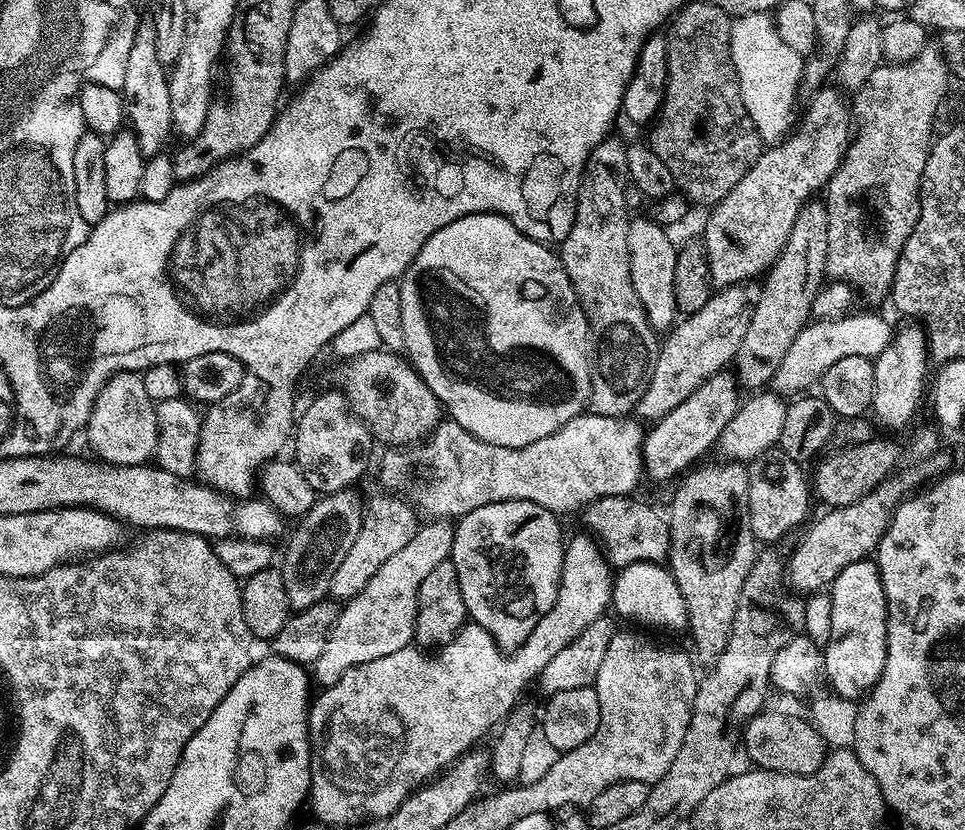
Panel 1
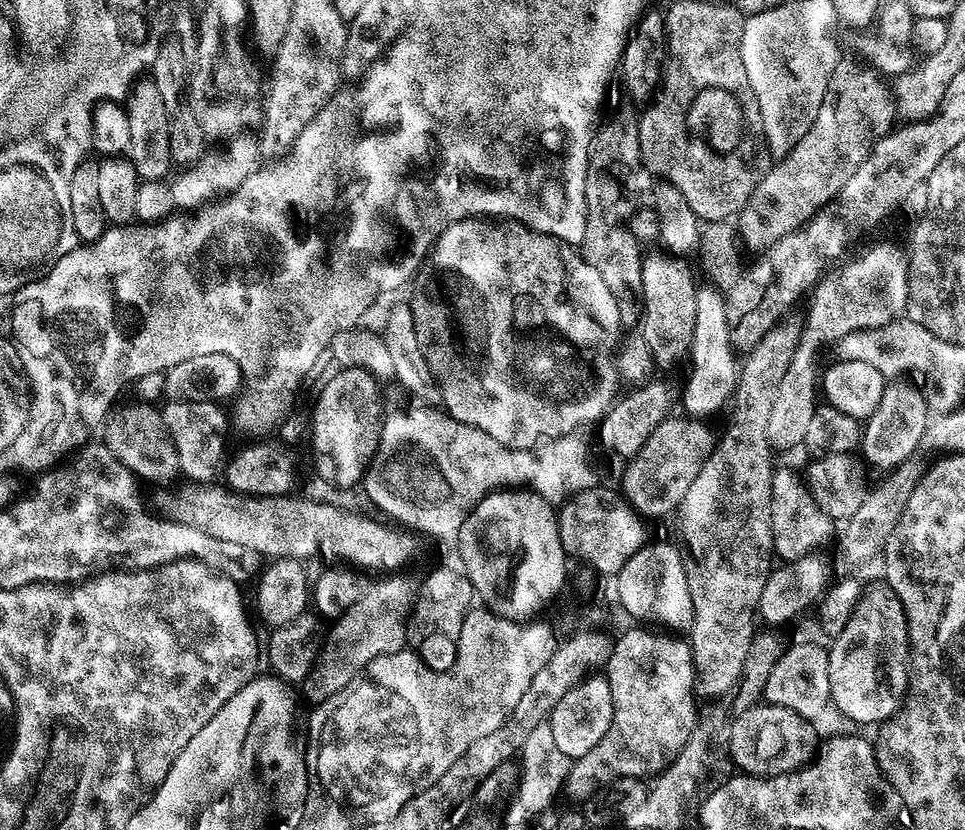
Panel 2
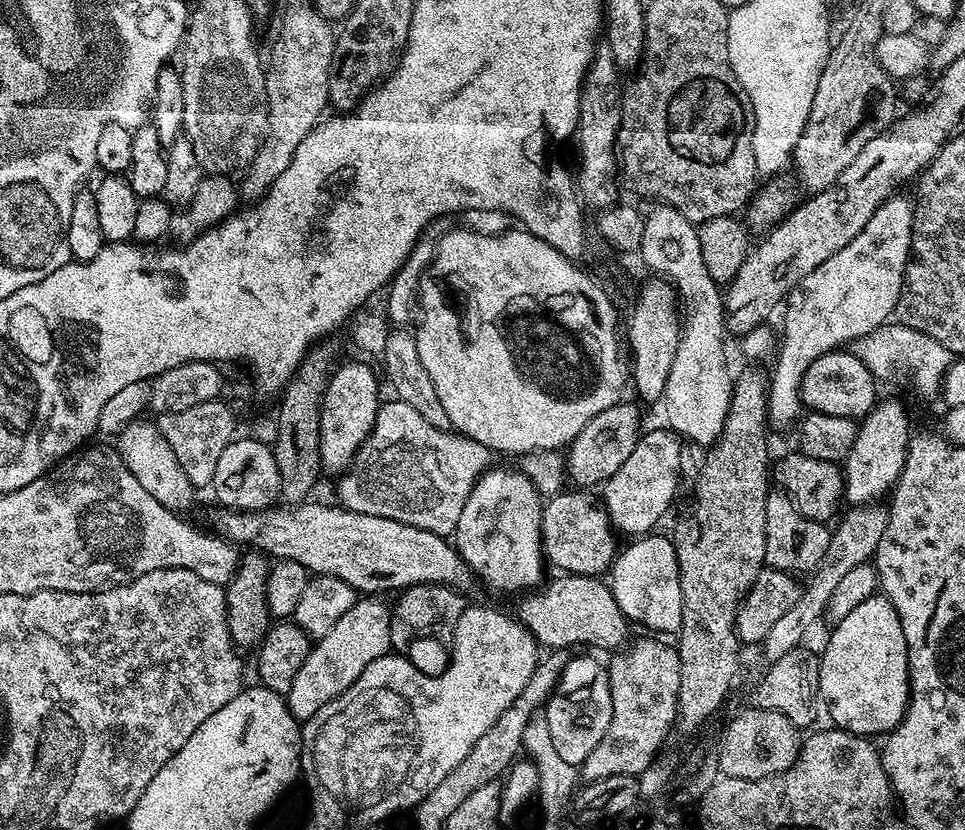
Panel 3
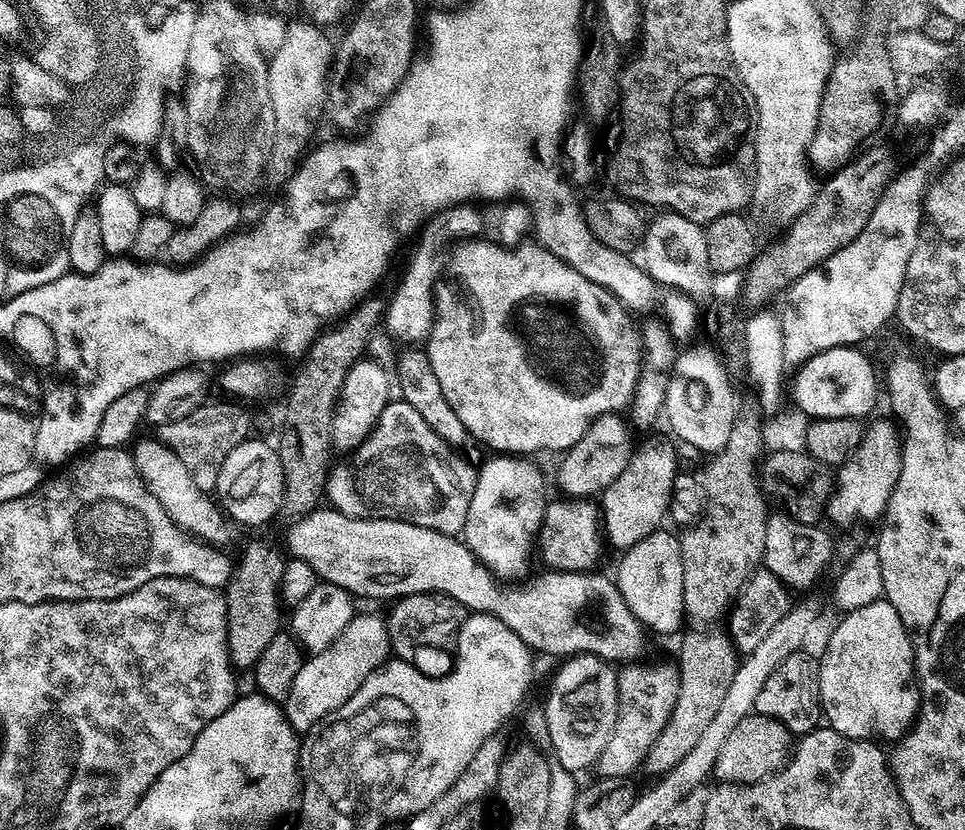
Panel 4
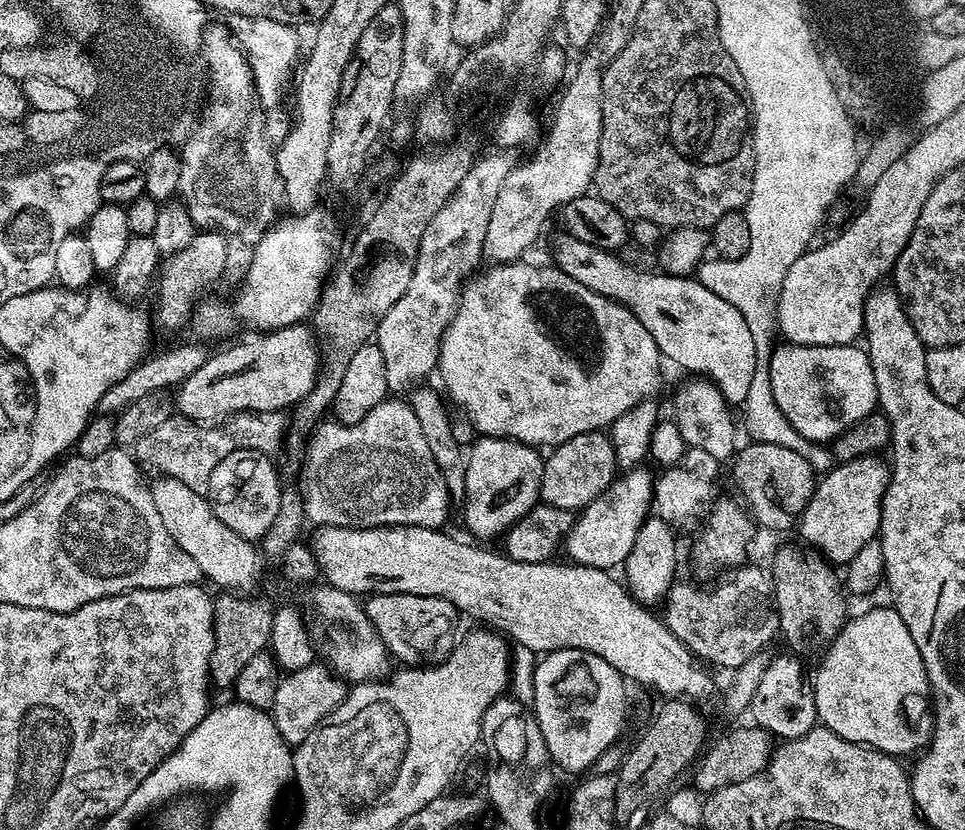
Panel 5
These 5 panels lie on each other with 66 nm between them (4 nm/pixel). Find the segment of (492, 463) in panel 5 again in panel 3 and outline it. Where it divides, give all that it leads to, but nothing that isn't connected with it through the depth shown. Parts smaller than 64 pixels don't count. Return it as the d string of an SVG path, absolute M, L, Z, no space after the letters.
M495 468L476 481L462 510L462 518L458 518L454 544L465 565L471 571L473 568L494 591L527 593L541 583L540 552L542 556L545 509L542 493L523 471L503 472Z

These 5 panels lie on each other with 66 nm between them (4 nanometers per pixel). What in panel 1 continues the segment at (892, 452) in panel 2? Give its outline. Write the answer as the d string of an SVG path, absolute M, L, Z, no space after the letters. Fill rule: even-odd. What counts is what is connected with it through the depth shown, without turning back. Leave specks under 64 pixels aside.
M904 328L895 333L887 348L874 360L876 369L874 378L877 389L882 390L875 409L876 416L888 428L900 428L908 423L920 404L920 399L925 399L924 379L928 376L928 360L930 361L930 349L925 329ZM884 396L884 397L883 397ZM880 404L880 409L879 408Z

